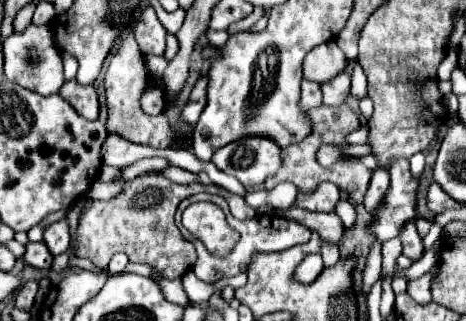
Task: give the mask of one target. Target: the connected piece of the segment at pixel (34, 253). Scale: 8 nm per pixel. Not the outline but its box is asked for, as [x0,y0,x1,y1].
[24,242,52,270]

